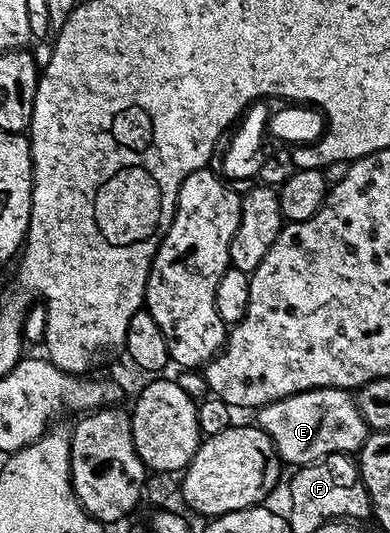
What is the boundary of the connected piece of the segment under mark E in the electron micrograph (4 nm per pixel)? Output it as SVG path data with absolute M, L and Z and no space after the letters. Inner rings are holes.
M314 388L258 409L257 427L265 430L284 465L314 464L335 453L355 454L369 435L356 397L345 388Z

